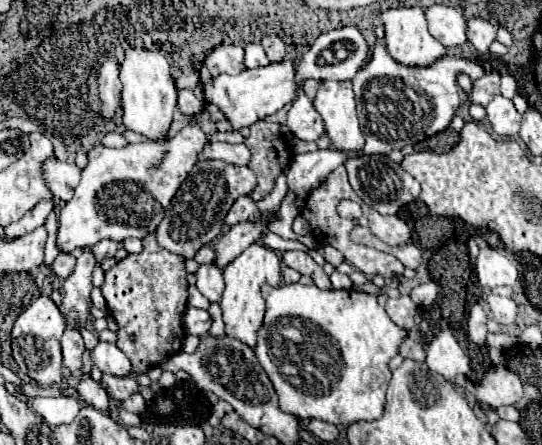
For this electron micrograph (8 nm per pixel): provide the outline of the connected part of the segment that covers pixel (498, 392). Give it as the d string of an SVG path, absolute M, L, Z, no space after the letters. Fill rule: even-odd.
M492 367L476 389L476 399L492 409L500 405L514 405L522 397L522 381L506 367Z

